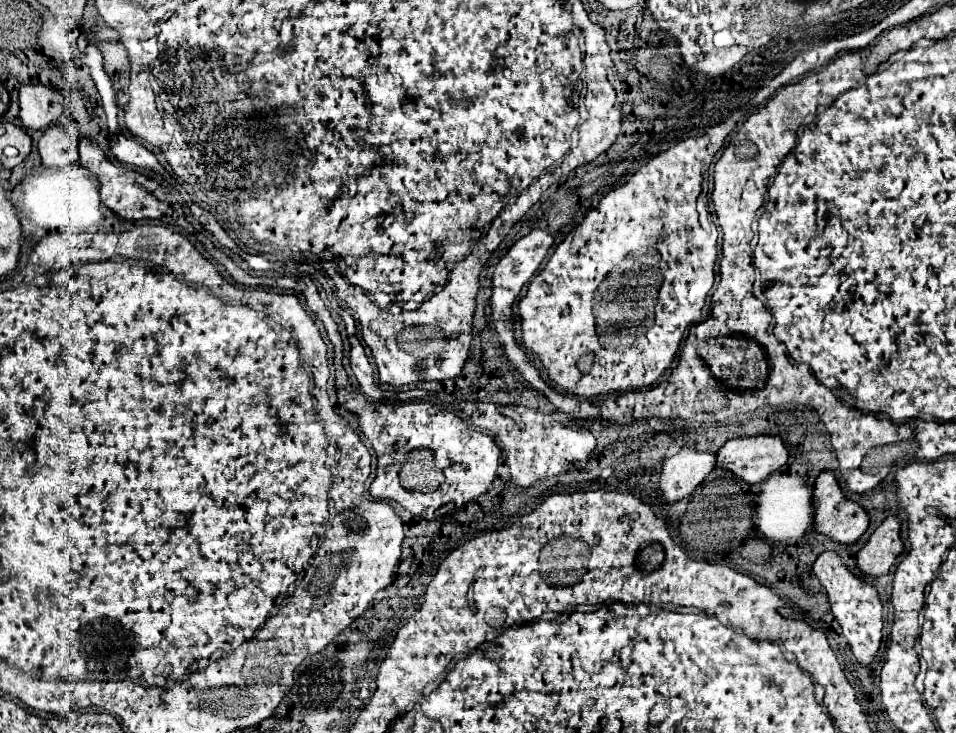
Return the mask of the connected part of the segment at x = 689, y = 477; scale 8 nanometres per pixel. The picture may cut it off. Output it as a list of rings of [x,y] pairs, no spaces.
[[[684,448],[676,456],[664,460],[660,490],[668,502],[676,502],[690,496],[714,468],[716,454]]]

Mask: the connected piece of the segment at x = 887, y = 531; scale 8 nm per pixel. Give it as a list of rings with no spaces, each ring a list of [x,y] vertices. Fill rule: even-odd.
[[[888,516],[870,536],[866,546],[856,554],[856,564],[862,572],[872,578],[884,576],[890,572],[890,566],[902,554],[904,542],[900,538],[900,520]]]

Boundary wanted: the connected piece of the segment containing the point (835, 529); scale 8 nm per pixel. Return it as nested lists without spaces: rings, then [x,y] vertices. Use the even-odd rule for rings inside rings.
[[[830,470],[820,472],[820,476],[816,478],[816,486],[814,486],[814,508],[816,508],[816,530],[836,542],[842,544],[852,544],[856,542],[870,524],[870,516],[866,512],[864,506],[852,502],[840,488],[836,476]]]

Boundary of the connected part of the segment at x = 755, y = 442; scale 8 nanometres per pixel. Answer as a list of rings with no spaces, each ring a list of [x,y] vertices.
[[[778,436],[732,438],[718,450],[718,466],[734,472],[748,484],[758,484],[784,466],[788,450]]]

